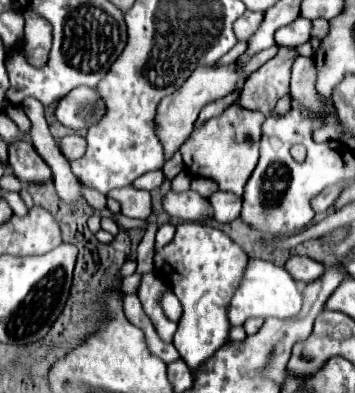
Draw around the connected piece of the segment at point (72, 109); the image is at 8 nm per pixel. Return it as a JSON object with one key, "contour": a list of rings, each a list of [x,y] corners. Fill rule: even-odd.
{"contour":[[[90,86],[74,88],[58,102],[56,108],[56,118],[72,130],[90,128],[102,116],[104,116],[104,100],[96,92],[96,88]]]}

